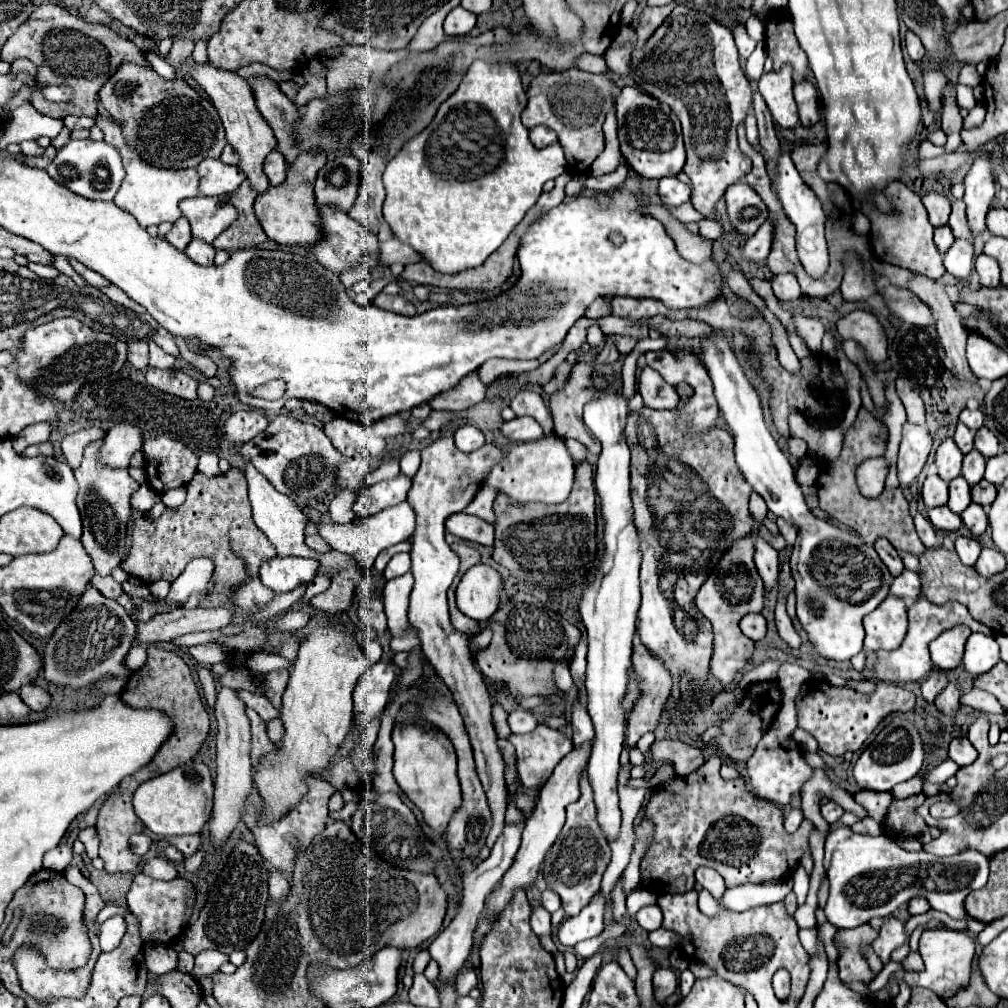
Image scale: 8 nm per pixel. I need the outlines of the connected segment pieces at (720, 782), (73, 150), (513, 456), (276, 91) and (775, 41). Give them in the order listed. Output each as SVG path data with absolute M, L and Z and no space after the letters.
M714 755L689 776L679 778L677 774L673 774L653 788L653 794L645 806L645 818L653 822L655 834L641 862L641 888L651 890L657 896L685 894L694 889L695 870L699 866L717 870L723 876L727 888L747 882L763 884L769 880L789 878L795 872L795 866L799 866L803 854L809 854L809 834L813 830L813 824L809 820L805 820L795 834L787 834L783 828L783 812L779 806L775 806L773 802L765 802L749 792L743 778L733 782L723 780L719 770L720 757Z
M71 138L61 150L57 150L57 156L47 166L47 174L61 186L67 186L75 194L89 200L113 200L125 178L119 152L107 142L95 142L91 138L87 140Z
M545 436L535 442L511 444L503 448L501 462L497 462L487 474L483 486L495 488L499 494L507 494L515 502L543 502L559 504L563 502L573 486L575 464L565 448L565 442L555 436Z
M251 76L251 78L247 78L247 82L251 86L251 92L255 96L261 116L267 120L267 124L271 126L271 130L279 142L277 148L285 154L285 158L291 164L297 156L293 132L291 132L293 124L297 120L297 106L281 92L279 84L267 76L257 76L257 78Z
M785 10L771 12L765 22L765 48L773 58L773 68L781 70L781 66L789 64L795 72L795 82L805 80L807 76L807 56L801 50L795 34L791 16Z

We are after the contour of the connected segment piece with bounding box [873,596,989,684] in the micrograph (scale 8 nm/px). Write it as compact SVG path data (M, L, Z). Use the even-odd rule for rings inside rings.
M925 596L917 598L915 604L909 608L909 632L903 640L903 644L897 650L891 652L877 652L873 670L877 680L883 682L895 682L895 684L903 684L903 682L923 682L927 678L927 674L931 674L933 670L933 662L929 658L929 642L933 638L937 638L943 630L953 628L957 624L967 624L973 632L985 632L989 628L985 628L983 624L979 624L977 620L971 618L971 614L967 612L967 608L959 602L947 602L943 606L937 606L933 602L929 602Z

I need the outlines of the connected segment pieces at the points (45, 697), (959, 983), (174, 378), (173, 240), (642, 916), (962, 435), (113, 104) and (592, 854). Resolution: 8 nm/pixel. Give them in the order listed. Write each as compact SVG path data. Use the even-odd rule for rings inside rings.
M35 684L21 686L19 696L31 710L45 710L49 706L49 702L51 702L49 692L45 688L41 688L41 686L35 686Z
M925 930L919 940L919 954L925 962L925 968L921 972L905 972L903 980L909 986L923 986L933 990L939 998L947 1000L955 996L959 990L967 988L969 974L971 974L971 962L975 956L975 940L967 932L959 930Z
M147 368L145 370L145 380L161 390L161 392L169 392L173 396L179 396L179 398L187 398L187 400L195 400L197 398L197 386L199 382L195 378L191 378L189 374L177 370L177 368L171 368L171 370L153 370L153 368Z
M183 216L173 224L173 228L169 230L169 234L165 236L165 240L167 240L171 246L175 246L177 250L185 250L187 244L191 242L191 238L193 238L193 234L191 234L189 220L183 218Z
M657 904L641 908L641 910L637 912L637 916L635 916L635 918L637 918L639 926L641 926L641 928L645 928L647 932L653 932L653 930L661 928L661 922L663 922L663 916L661 916L661 910L659 910L659 906L657 906Z
M963 422L957 424L957 430L955 430L953 440L957 442L957 446L959 446L959 450L961 450L963 454L967 454L967 452L973 448L973 432L971 432Z
M123 64L99 90L99 100L103 108L109 112L119 126L123 126L123 134L127 144L137 150L137 154L151 166L167 168L167 170L185 170L195 168L205 158L219 158L221 150L225 148L225 130L221 126L221 118L213 104L199 96L185 80L177 74L177 80L165 80L159 74L151 72L149 68L141 68L135 64Z
M583 770L579 782L581 782L581 798L571 806L567 806L567 822L543 862L543 878L547 886L559 894L567 916L577 916L581 908L585 908L593 900L593 896L599 892L603 872L611 862L611 848L605 840L603 830L599 830L595 818L595 802L587 770Z

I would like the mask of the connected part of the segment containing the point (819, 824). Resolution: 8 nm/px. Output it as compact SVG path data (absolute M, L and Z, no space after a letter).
M813 770L811 780L803 786L801 790L801 798L803 798L803 812L805 818L813 822L814 826L821 831L828 831L830 825L822 818L820 813L819 801L821 796L827 796L829 800L837 802L845 812L855 814L859 820L867 818L869 814L865 814L865 810L853 800L853 796L845 790L841 790L839 786L831 784L831 780L827 778L827 774L823 770Z

